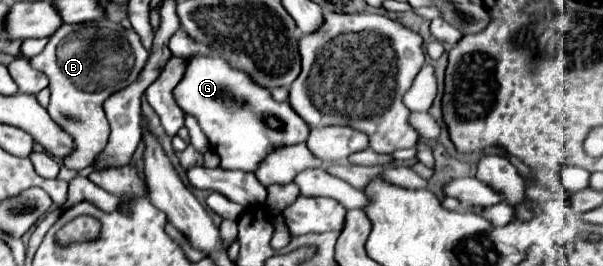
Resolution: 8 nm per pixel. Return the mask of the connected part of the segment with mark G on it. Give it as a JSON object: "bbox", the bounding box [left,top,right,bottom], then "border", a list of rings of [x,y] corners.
{"bbox":[174,58,310,172],"border":[[[190,58],[184,78],[174,88],[174,98],[186,114],[198,120],[212,150],[220,156],[220,166],[226,170],[254,172],[274,148],[302,144],[310,134],[308,124],[288,102],[276,102],[270,90],[254,84],[248,74],[232,70],[220,58]]]}

